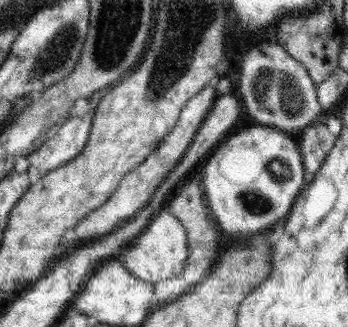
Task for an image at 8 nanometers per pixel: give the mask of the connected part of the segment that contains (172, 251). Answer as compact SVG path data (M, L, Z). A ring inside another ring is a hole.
M166 206L150 220L146 229L134 238L132 244L128 249L124 249L118 258L130 270L132 276L158 284L162 280L173 278L182 273L188 255L186 228Z

